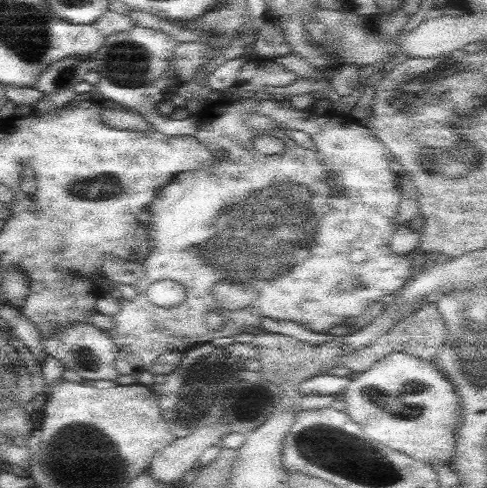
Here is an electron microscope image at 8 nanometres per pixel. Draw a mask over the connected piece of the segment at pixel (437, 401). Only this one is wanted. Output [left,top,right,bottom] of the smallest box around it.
[344,352,463,466]

